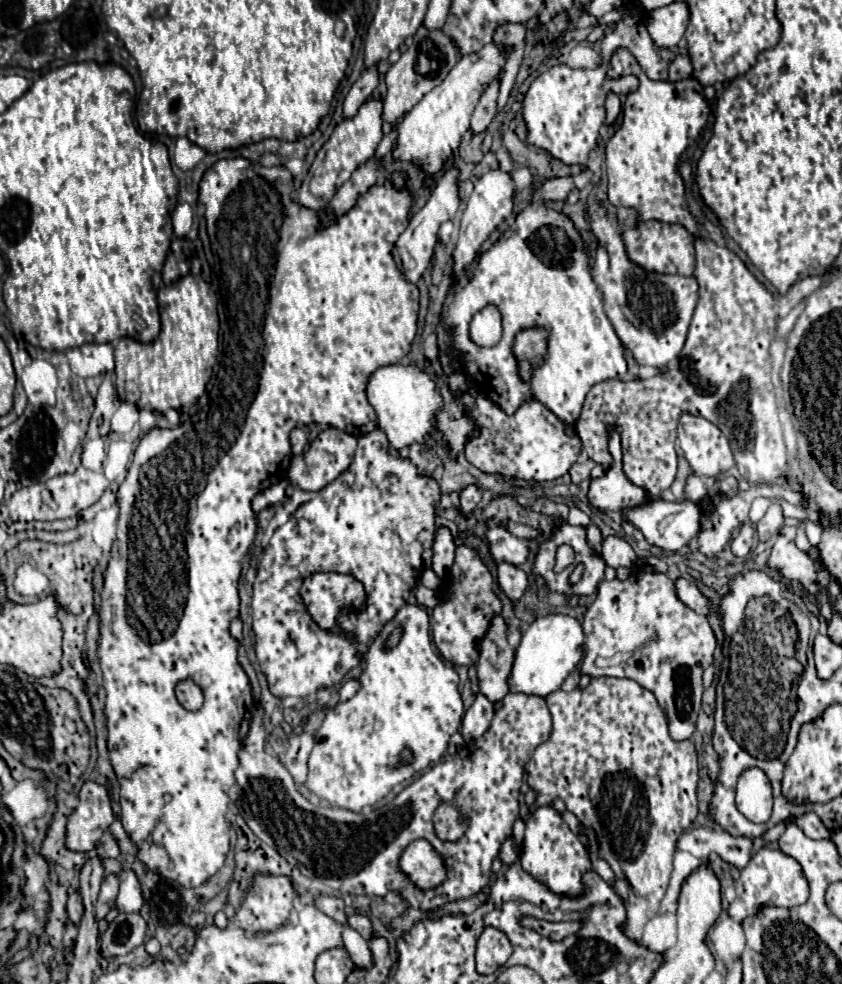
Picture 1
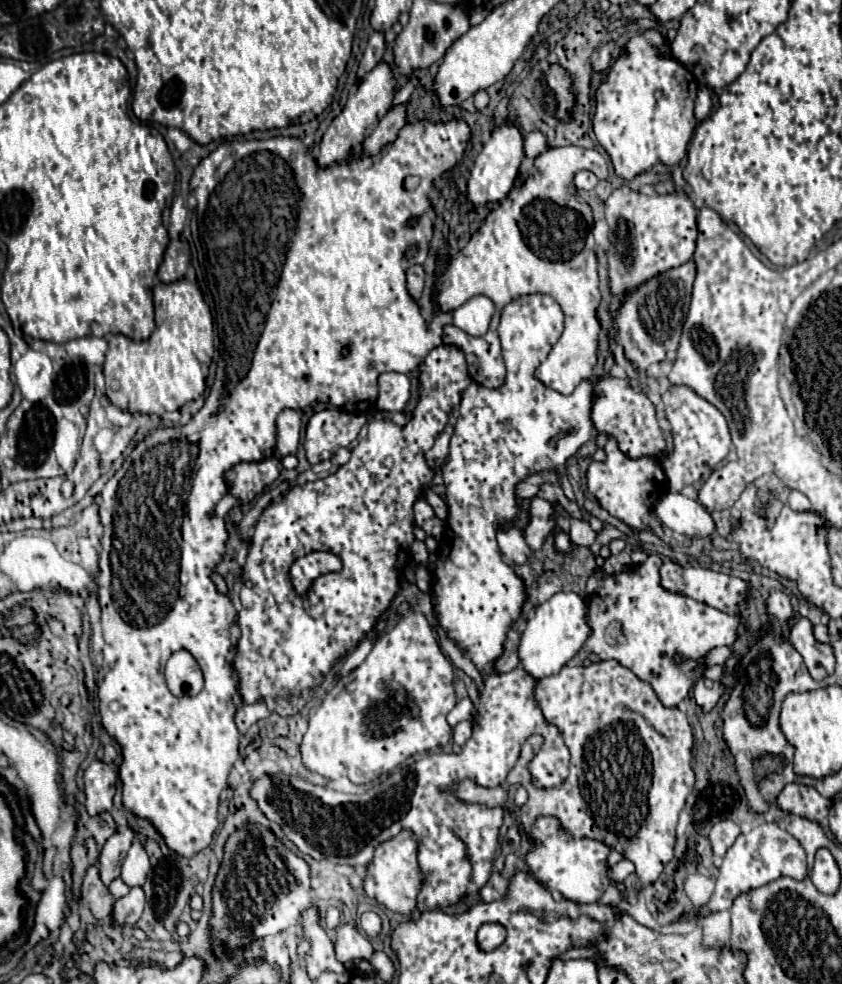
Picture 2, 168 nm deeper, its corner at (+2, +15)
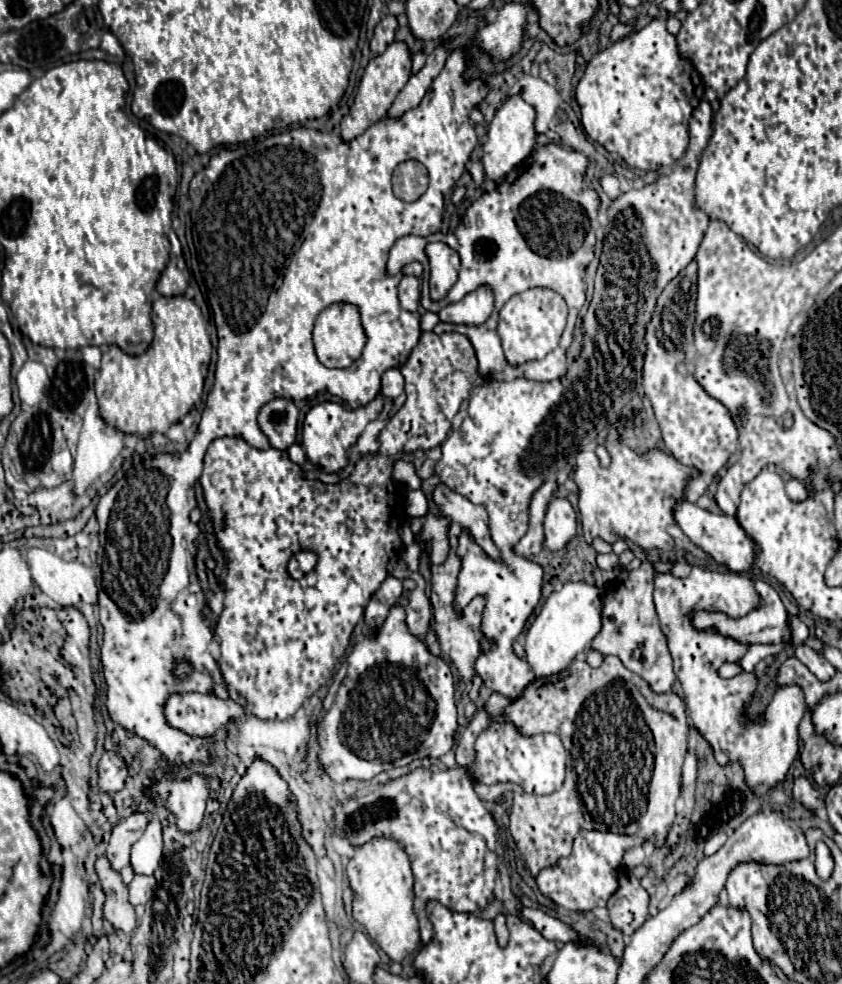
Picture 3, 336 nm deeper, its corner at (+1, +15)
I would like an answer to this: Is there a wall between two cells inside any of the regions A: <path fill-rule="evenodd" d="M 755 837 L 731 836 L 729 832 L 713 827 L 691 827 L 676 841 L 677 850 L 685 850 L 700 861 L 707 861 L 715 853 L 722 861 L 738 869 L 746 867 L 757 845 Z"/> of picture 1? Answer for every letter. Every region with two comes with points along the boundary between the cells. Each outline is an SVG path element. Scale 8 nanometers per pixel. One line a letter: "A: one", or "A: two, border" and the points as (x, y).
A: one

